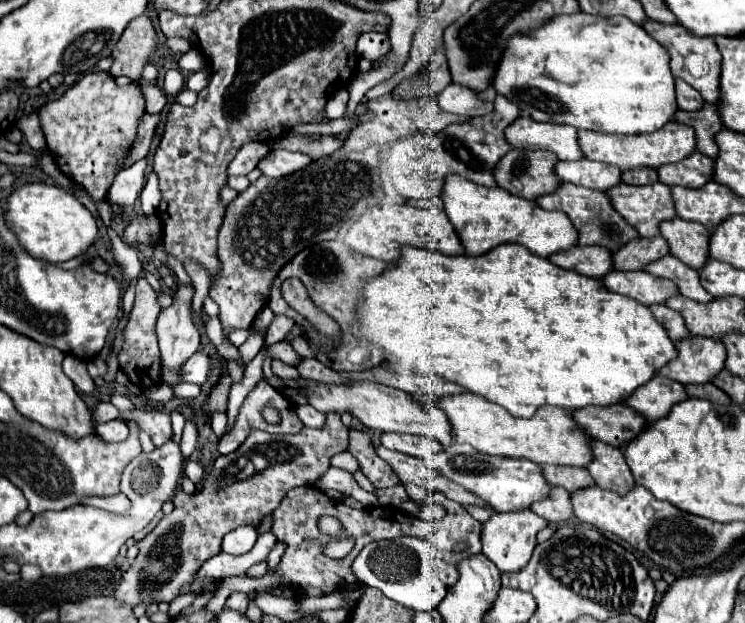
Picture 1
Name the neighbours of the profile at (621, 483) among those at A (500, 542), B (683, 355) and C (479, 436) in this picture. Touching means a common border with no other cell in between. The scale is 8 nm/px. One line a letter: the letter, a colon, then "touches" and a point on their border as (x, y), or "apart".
A: apart
B: apart
C: touches (590, 452)

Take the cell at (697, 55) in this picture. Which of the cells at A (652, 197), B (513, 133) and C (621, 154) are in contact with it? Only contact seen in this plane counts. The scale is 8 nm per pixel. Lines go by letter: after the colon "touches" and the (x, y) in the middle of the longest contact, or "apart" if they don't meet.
A: apart
B: apart
C: apart

